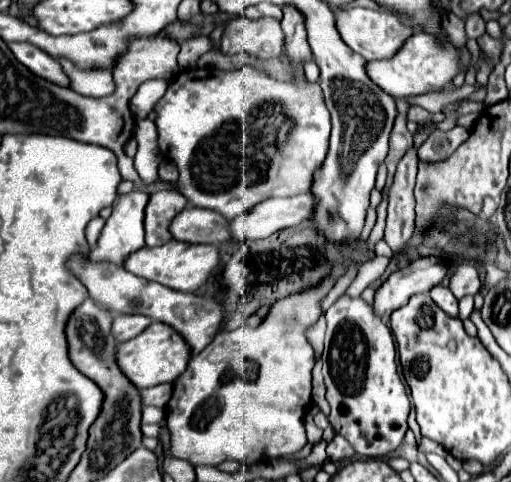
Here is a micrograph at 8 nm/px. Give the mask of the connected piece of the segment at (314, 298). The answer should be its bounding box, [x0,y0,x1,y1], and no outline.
[167,268,341,466]

